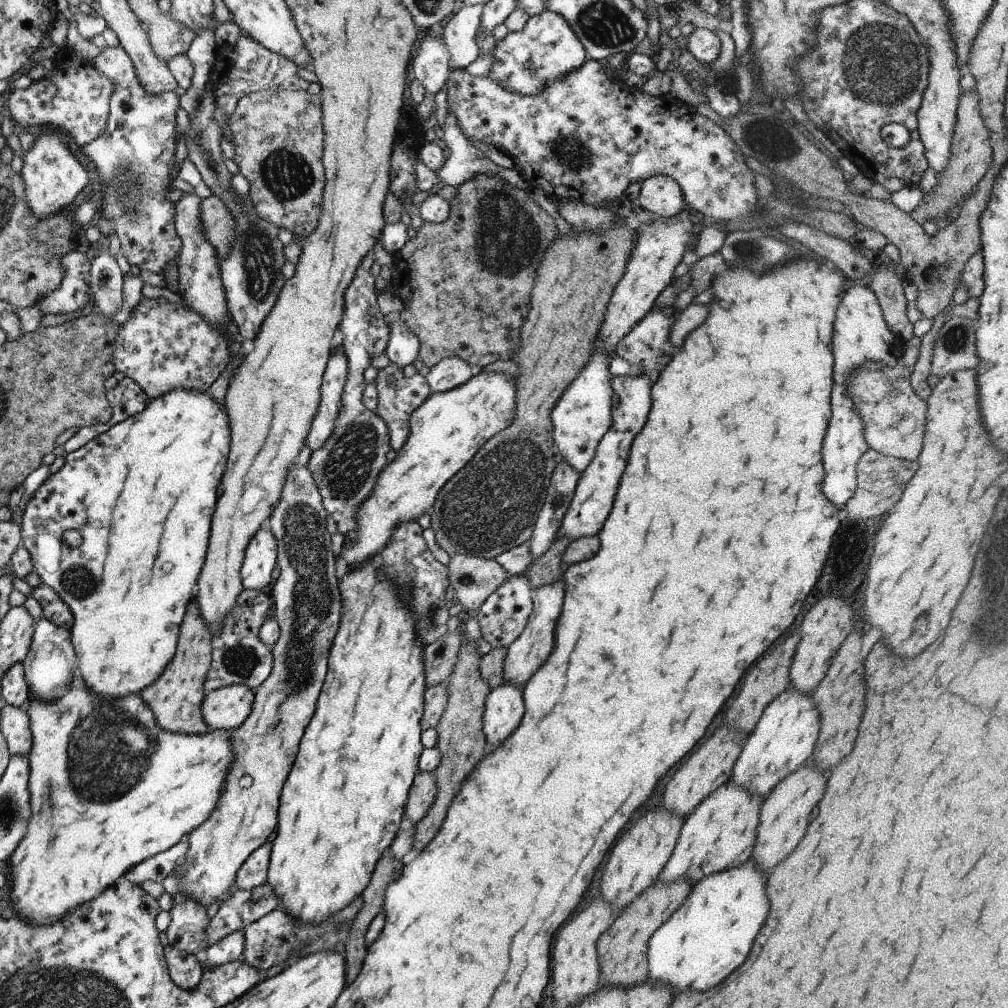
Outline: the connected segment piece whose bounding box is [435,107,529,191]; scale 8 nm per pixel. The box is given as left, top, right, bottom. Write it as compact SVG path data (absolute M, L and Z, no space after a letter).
M449 107L446 108L446 116L442 131L442 146L445 151L449 150L449 156L445 159L445 164L435 171L441 184L449 184L458 187L460 184L463 184L463 182L467 182L469 178L475 178L477 174L495 174L495 176L499 176L499 178L505 180L505 184L509 184L509 186L513 186L513 188L519 188L519 190L529 191L528 185L514 168L508 169L497 166L487 158L485 152L475 148L471 142L463 136L463 132L461 132L461 129L457 126L457 120L455 120L455 116L453 116L453 112L449 110Z

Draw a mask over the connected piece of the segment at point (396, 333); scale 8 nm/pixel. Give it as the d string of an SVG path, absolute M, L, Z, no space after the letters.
M396 320L389 324L389 340L385 346L384 354L391 364L397 368L404 368L407 364L413 364L418 356L418 340L413 336L407 326Z

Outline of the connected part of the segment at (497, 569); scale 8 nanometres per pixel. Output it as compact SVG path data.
M454 554L450 556L446 565L448 570L448 581L454 590L454 599L461 605L461 615L474 614L481 606L481 603L510 577L495 559L486 559L470 554Z

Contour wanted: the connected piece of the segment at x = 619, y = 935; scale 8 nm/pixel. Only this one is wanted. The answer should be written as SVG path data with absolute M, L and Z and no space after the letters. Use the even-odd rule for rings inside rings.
M683 878L675 882L661 882L656 879L655 883L645 888L633 902L629 902L631 906L629 908L625 906L625 912L619 914L615 922L609 926L609 930L599 936L596 942L597 962L599 962L599 972L607 986L631 988L645 982L645 978L648 978L646 974L649 937L681 906L690 888L691 882Z

